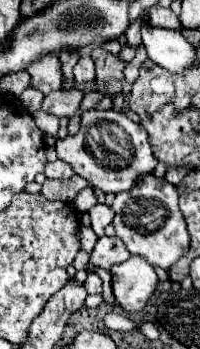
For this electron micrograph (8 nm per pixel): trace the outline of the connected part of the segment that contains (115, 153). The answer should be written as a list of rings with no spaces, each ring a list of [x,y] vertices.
[[[88,109],[80,117],[80,131],[74,137],[60,139],[56,135],[56,151],[62,161],[68,161],[74,171],[84,177],[92,187],[104,193],[118,193],[134,187],[142,173],[152,173],[158,165],[148,133],[142,125],[132,123],[122,111],[116,109]]]

